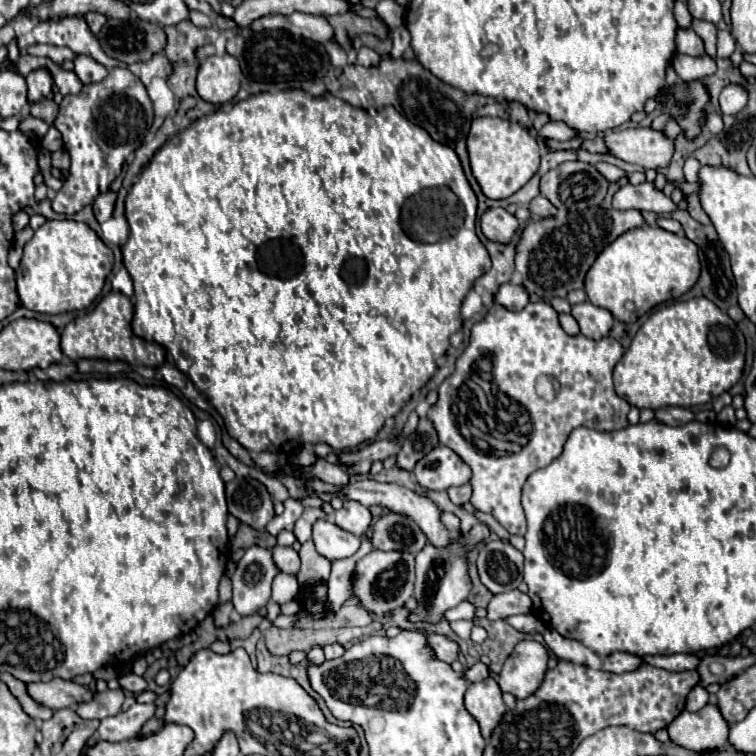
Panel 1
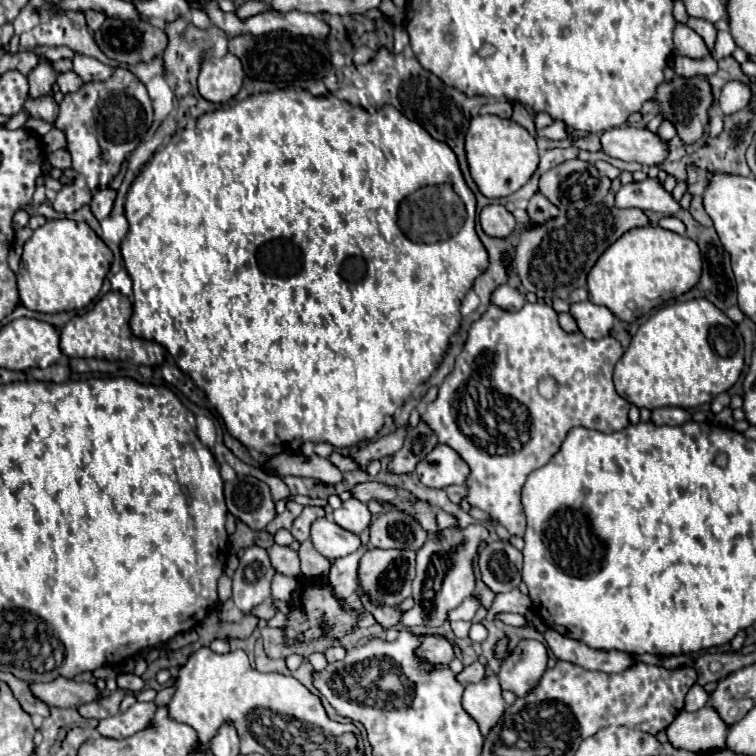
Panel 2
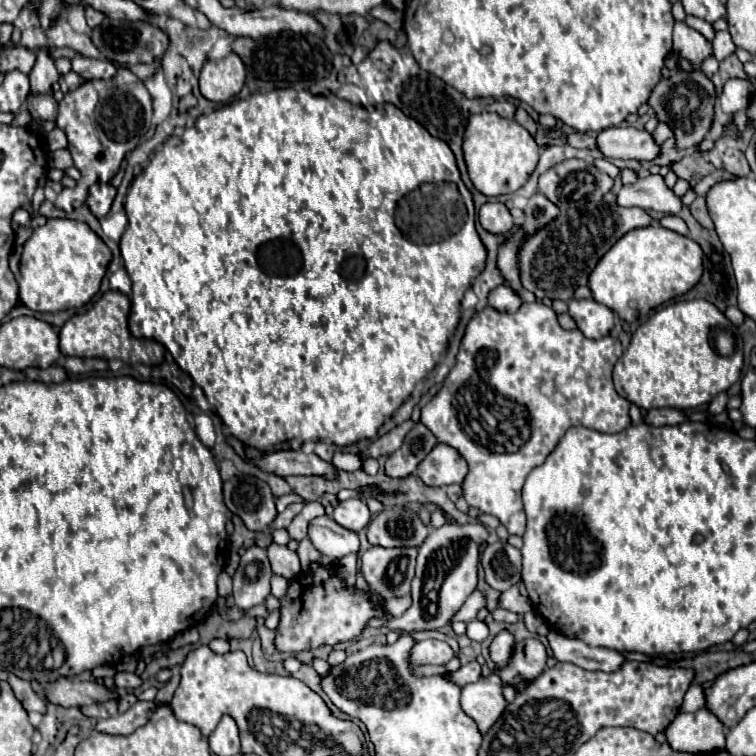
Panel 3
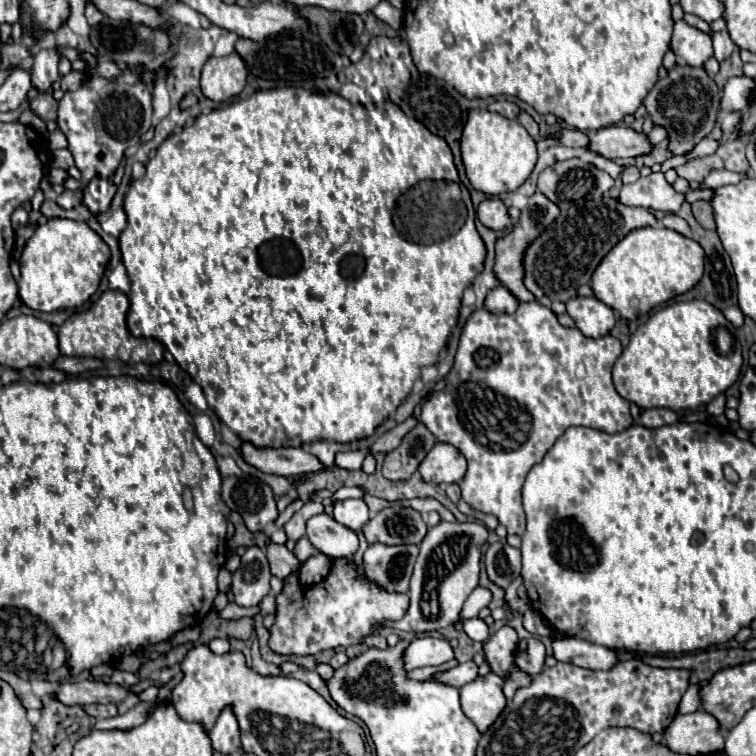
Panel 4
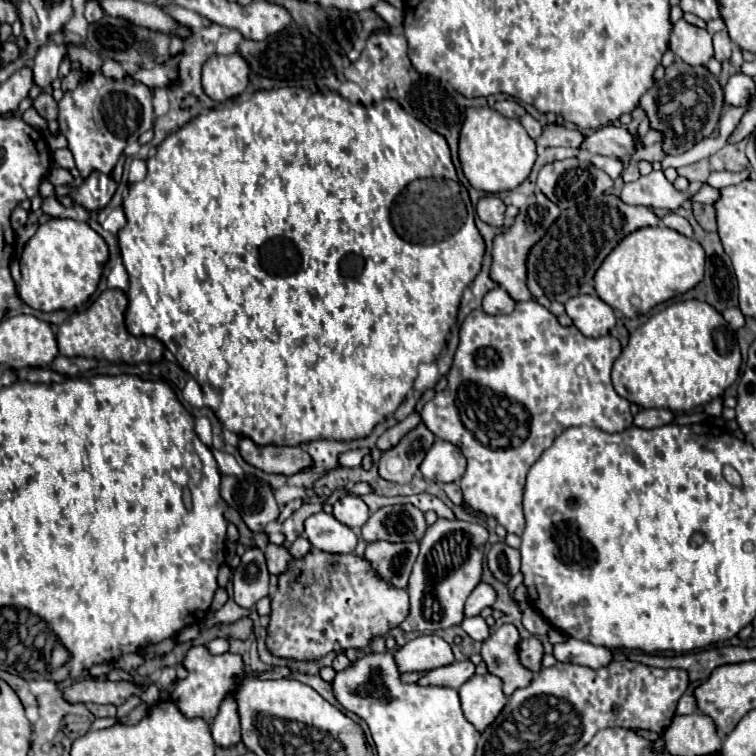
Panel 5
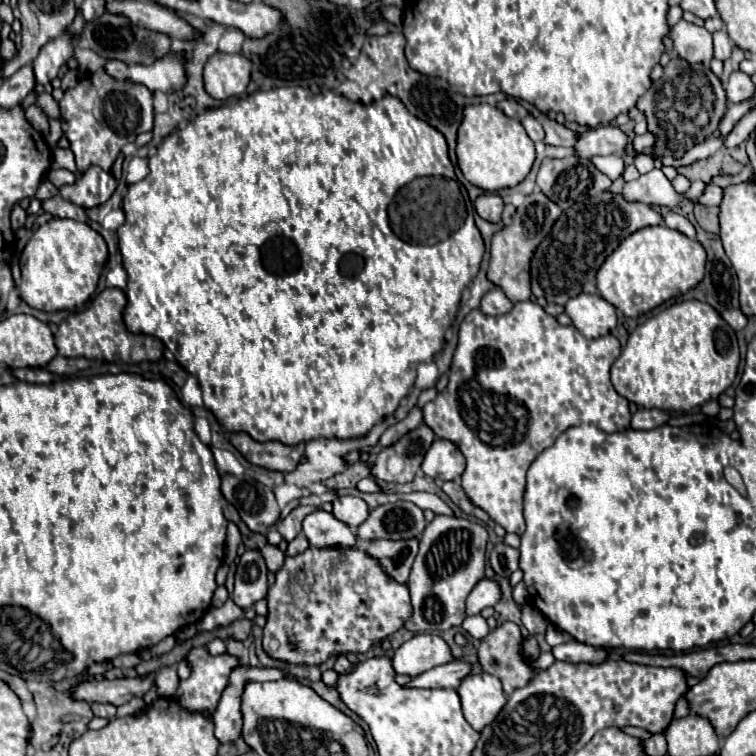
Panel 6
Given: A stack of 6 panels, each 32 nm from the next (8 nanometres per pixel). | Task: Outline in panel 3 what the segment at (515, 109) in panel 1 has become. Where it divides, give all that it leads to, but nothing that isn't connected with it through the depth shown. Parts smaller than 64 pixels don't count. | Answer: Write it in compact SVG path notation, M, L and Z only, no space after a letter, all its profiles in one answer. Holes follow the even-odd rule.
M518 108L518 112L516 112L516 116L514 116L514 118L516 118L516 122L518 122L518 124L522 124L522 126L524 126L524 128L526 128L526 130L532 134L532 136L536 136L538 124L536 124L536 122L534 122L534 120L532 120L528 114L526 114L526 110Z

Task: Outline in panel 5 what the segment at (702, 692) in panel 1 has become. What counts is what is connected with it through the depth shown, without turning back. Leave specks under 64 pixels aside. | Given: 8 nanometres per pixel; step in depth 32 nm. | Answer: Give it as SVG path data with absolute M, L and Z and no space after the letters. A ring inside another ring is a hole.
M690 685L688 690L680 698L676 708L676 715L687 715L696 711L696 700L694 700L694 686Z

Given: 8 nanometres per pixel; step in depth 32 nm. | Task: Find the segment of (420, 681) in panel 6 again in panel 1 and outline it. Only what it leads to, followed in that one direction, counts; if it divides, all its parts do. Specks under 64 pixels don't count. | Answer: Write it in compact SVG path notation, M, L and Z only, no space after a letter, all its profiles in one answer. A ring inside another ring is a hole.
M476 662L474 666L464 670L464 680L468 680L468 682L482 682L486 678L488 678L488 666L482 662Z

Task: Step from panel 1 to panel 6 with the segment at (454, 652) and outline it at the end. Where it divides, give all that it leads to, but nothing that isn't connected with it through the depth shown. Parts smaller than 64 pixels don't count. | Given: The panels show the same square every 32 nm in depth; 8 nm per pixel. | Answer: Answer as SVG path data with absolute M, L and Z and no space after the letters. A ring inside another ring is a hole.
M416 634L394 652L392 666L398 674L418 676L452 660L448 644L438 634Z

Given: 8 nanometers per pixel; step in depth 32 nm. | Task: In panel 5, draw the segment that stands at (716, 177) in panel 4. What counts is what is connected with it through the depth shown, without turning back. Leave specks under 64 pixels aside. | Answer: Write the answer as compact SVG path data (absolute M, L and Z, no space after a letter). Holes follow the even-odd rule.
M742 170L738 174L732 174L732 172L718 172L718 174L712 174L708 178L708 184L710 186L716 186L716 188L724 188L724 186L730 186L730 184L738 184L742 180L746 180L750 176L750 170Z

